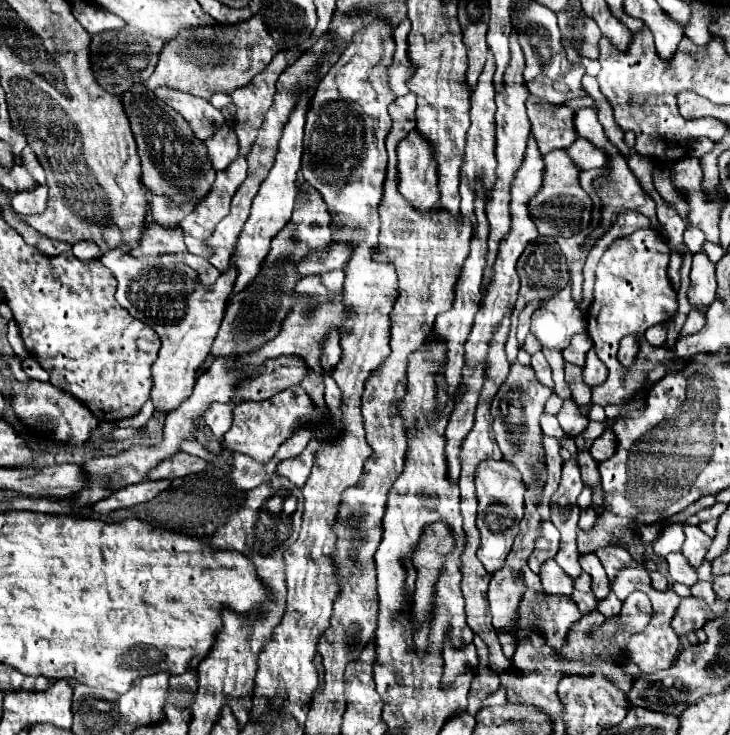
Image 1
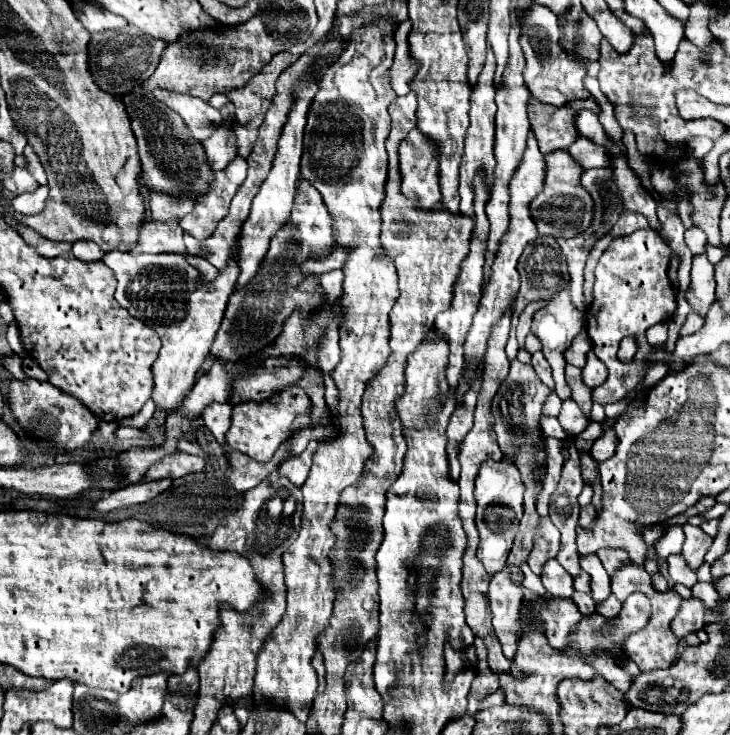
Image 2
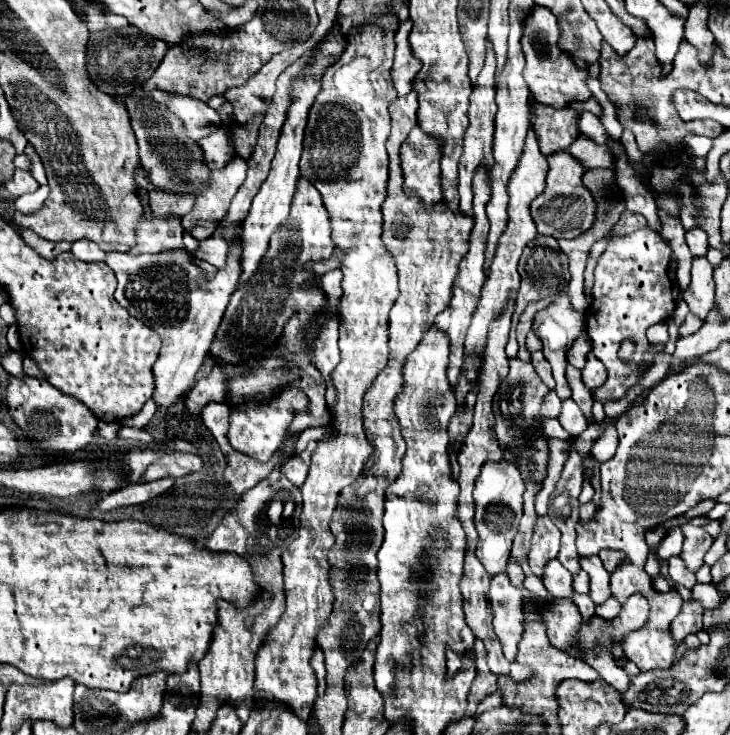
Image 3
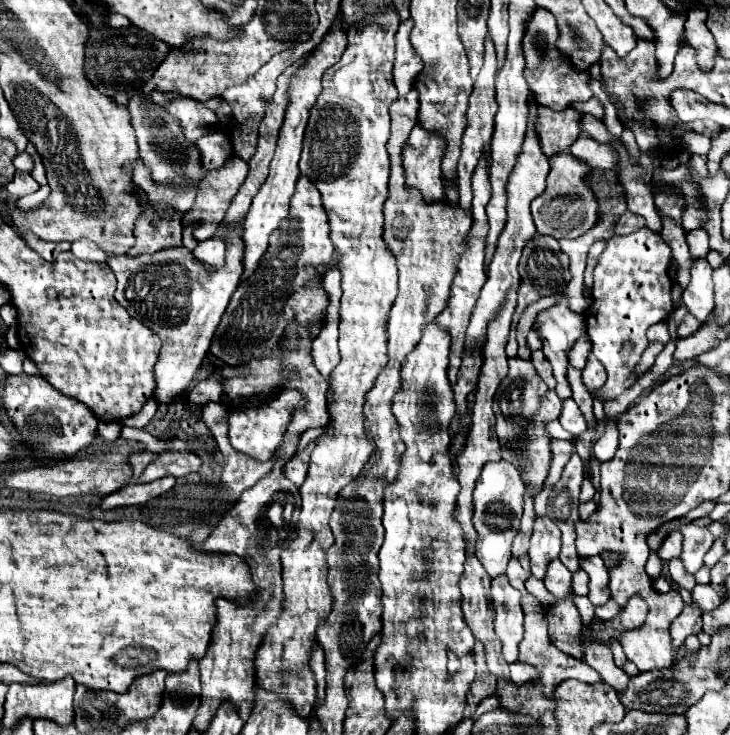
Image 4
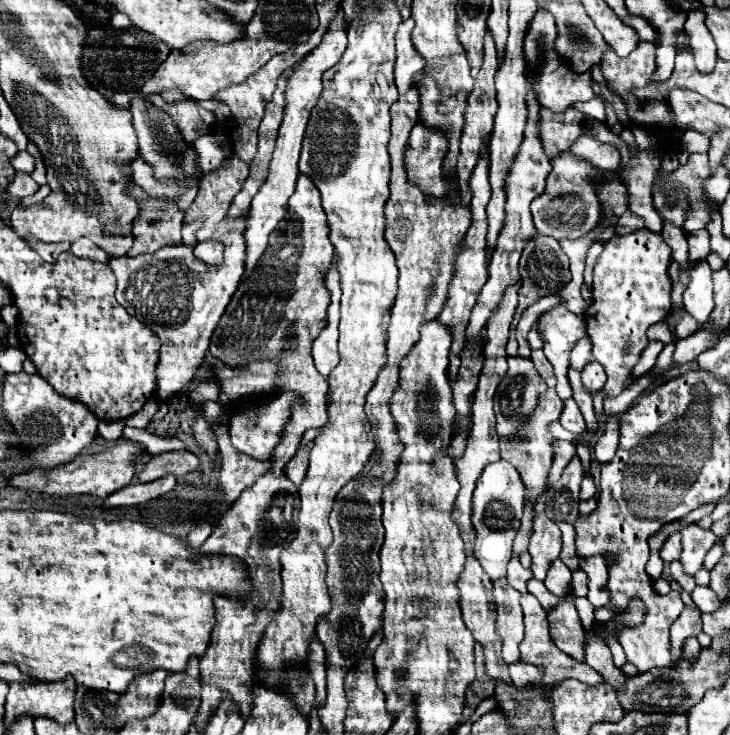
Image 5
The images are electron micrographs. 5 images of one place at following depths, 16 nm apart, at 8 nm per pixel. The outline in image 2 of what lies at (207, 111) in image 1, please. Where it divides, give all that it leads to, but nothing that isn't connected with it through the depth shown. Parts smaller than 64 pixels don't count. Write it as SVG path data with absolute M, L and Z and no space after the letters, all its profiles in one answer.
M160 88L154 90L154 98L166 102L166 106L170 106L170 110L188 124L188 130L194 138L208 138L218 126L222 126L220 112L200 98Z

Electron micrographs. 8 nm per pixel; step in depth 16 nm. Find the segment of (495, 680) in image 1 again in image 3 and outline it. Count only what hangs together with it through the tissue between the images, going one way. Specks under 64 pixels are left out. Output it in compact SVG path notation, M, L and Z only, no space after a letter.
M478 670L478 676L472 682L472 688L468 692L468 708L466 708L466 714L472 716L476 712L476 706L480 704L480 700L484 700L486 696L494 694L496 688L498 688L498 678L492 676L488 670Z

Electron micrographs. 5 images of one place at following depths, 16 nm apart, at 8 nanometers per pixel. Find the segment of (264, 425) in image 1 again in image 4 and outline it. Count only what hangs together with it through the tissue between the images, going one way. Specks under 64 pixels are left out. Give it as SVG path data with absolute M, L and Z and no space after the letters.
M288 390L288 392L282 392L264 404L248 404L248 406L234 410L230 414L230 434L228 434L232 446L238 452L248 454L256 460L262 460L262 462L270 460L274 450L278 448L284 432L286 432L286 426L292 418L292 410L298 406L304 406L304 404L306 404L306 400L304 400L304 396L300 396L300 392Z

